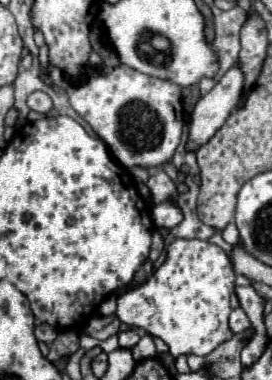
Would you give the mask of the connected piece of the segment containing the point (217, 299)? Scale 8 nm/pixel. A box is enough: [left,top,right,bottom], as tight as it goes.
[116,238,234,354]

